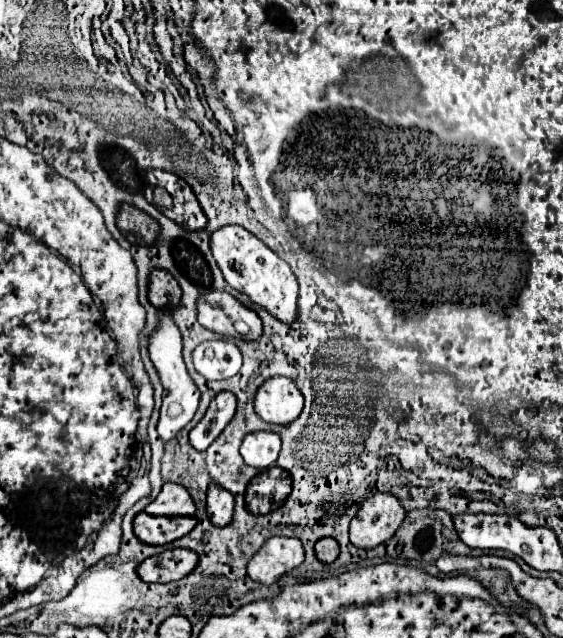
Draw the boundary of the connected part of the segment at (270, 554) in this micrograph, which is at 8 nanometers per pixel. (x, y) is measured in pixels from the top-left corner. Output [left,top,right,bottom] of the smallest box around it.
[247,536,303,586]

